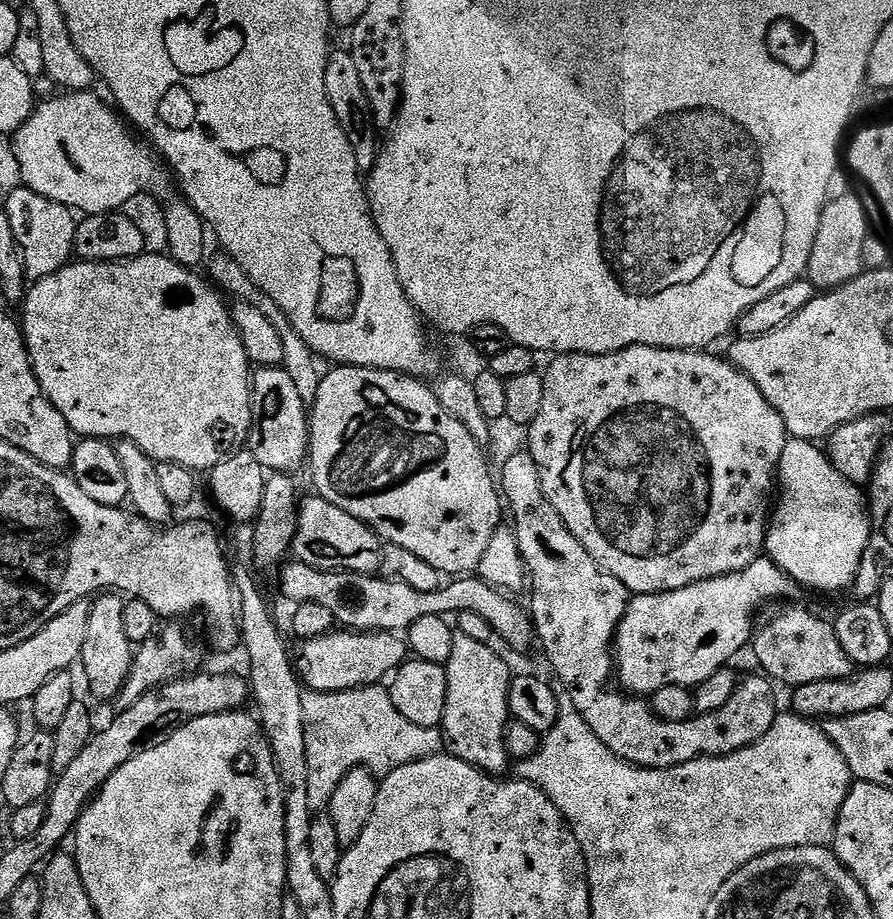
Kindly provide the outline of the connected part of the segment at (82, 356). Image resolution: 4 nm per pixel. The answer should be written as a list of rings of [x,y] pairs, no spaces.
[[[145,254],[129,260],[80,260],[70,262],[62,270],[35,281],[27,289],[22,301],[22,331],[32,369],[46,398],[56,407],[58,414],[66,418],[70,430],[77,437],[109,442],[129,440],[152,460],[162,464],[186,466],[197,474],[207,473],[215,464],[221,464],[227,456],[241,451],[247,445],[248,432],[252,428],[252,377],[246,348],[232,321],[229,301],[198,273],[200,272],[179,265],[168,254]]]

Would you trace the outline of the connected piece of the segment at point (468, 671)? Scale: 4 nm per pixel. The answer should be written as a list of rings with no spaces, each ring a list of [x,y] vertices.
[[[459,634],[454,638],[454,650],[450,650],[450,658],[446,665],[448,670],[448,685],[446,686],[446,710],[444,711],[444,723],[442,725],[442,740],[446,745],[447,751],[451,755],[457,756],[459,760],[464,760],[467,764],[473,764],[474,767],[482,769],[483,772],[487,772],[488,775],[499,777],[501,774],[510,768],[510,757],[506,750],[506,730],[508,729],[508,721],[510,719],[510,713],[508,711],[508,691],[512,685],[512,678],[514,675],[513,669],[508,669],[508,664],[495,652],[495,647],[492,644],[483,644],[482,642],[474,642],[474,638],[466,638]]]

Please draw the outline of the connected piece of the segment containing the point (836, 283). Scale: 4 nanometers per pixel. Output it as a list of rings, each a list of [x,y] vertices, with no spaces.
[[[833,195],[822,210],[822,218],[818,222],[818,234],[814,238],[814,250],[810,250],[810,262],[808,263],[807,279],[818,290],[835,290],[843,284],[849,284],[854,278],[858,278],[865,271],[862,262],[862,246],[870,235],[868,228],[868,212],[864,204],[856,196]]]

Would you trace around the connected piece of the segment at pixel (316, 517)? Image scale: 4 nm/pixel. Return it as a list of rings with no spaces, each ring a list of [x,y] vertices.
[[[312,494],[309,500],[299,501],[296,533],[292,539],[291,551],[295,559],[302,561],[306,566],[331,572],[357,572],[363,576],[375,576],[382,568],[380,537],[361,520],[326,502],[319,494]]]

